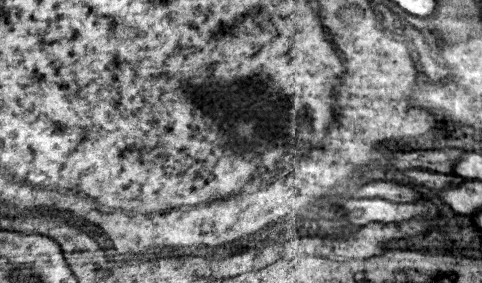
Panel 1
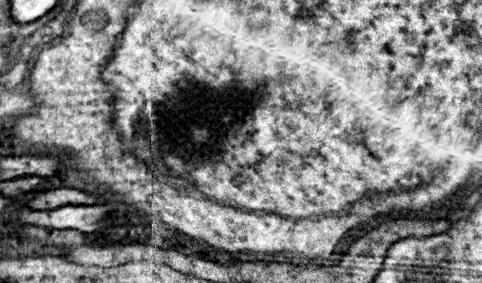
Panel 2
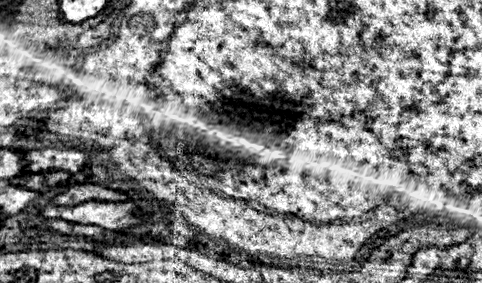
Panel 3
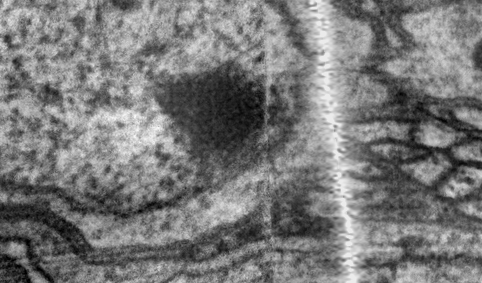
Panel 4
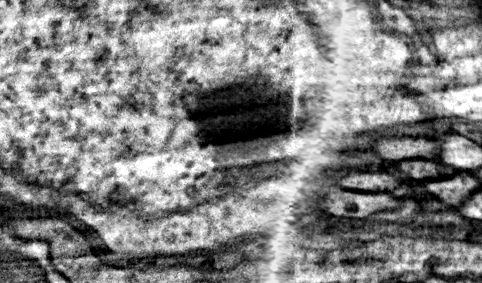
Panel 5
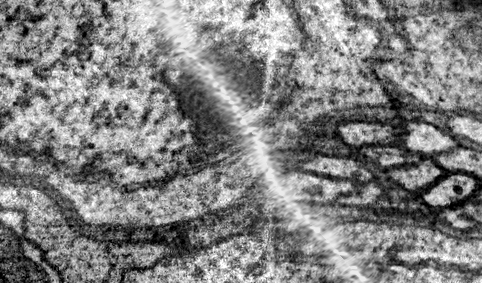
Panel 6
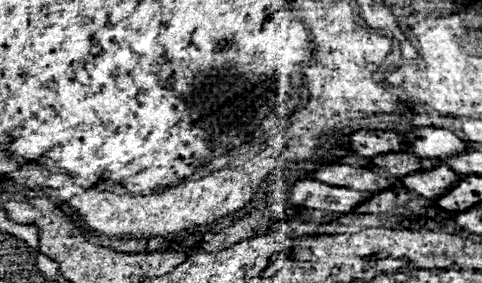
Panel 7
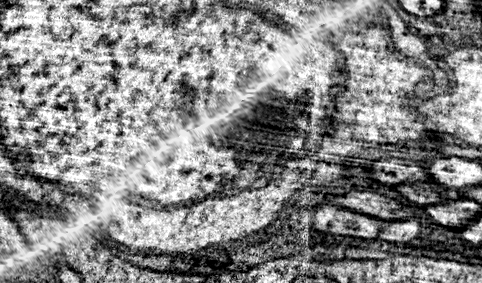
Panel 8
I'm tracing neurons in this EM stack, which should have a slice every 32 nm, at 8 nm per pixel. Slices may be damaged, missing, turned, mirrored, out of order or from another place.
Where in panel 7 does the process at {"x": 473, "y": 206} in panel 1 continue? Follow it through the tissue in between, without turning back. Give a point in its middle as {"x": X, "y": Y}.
{"x": 430, "y": 184}

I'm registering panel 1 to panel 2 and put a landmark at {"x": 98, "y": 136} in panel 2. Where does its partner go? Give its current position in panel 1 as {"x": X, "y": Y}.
{"x": 347, "y": 129}

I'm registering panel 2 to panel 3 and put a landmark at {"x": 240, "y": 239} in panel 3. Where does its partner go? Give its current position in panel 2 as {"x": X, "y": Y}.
{"x": 218, "y": 237}

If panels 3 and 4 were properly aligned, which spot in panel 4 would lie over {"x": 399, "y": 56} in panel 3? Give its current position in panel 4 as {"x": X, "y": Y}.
{"x": 60, "y": 41}

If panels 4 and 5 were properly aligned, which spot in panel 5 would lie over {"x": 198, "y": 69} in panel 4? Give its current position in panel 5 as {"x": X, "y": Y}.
{"x": 226, "y": 78}

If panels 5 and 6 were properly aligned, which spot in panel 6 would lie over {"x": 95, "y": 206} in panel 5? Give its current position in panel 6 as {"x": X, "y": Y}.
{"x": 72, "y": 177}

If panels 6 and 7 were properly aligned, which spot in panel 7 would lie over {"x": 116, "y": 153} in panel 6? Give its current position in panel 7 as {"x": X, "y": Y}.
{"x": 127, "y": 163}

